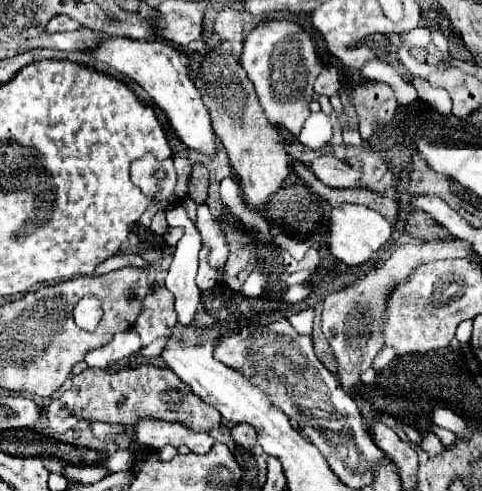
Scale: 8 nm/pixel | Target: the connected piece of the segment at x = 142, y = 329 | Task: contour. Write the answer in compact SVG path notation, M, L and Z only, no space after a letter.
M162 287L148 295L148 299L144 301L142 315L136 319L132 329L140 335L142 347L146 347L158 337L168 337L174 325L176 325L174 295L166 287Z

